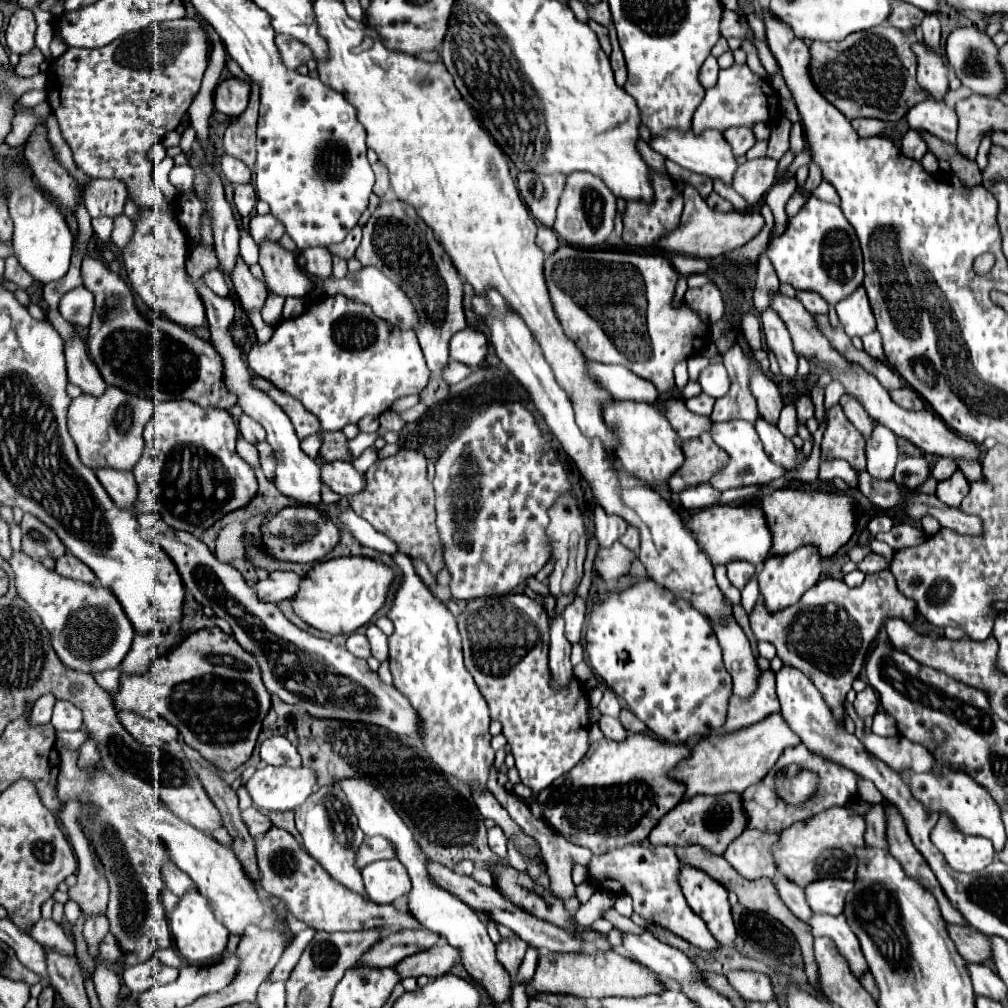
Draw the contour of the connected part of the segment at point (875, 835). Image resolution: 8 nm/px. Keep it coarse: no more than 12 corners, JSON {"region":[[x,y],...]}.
{"region":[[882,805],[866,815],[866,845],[888,851]]}

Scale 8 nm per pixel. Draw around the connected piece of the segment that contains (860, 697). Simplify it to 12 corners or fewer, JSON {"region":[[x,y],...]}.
{"region":[[870,685],[856,695],[854,709],[860,719],[878,709],[876,691]]}

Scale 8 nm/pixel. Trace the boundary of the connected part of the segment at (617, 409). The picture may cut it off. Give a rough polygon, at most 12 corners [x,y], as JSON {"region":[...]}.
{"region":[[610,401],[620,465],[650,485],[684,463],[660,407]]}

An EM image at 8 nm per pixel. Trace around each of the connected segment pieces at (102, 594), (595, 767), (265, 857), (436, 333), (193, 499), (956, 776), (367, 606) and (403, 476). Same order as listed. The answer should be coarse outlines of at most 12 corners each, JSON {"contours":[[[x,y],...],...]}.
{"contours":[[[10,565],[68,669],[120,665],[134,627],[108,587]],[[600,739],[536,801],[608,853],[684,799],[686,743]],[[280,827],[256,837],[262,889],[316,931],[420,929],[334,881]],[[382,201],[356,257],[414,303],[428,369],[466,327],[462,281],[406,201]],[[162,401],[138,513],[200,537],[258,491],[228,411]],[[902,771],[912,795],[1004,849],[1000,807],[966,773]],[[370,557],[306,573],[292,607],[350,635],[384,607],[396,575]],[[426,457],[376,461],[350,507],[400,553],[444,567]]]}

